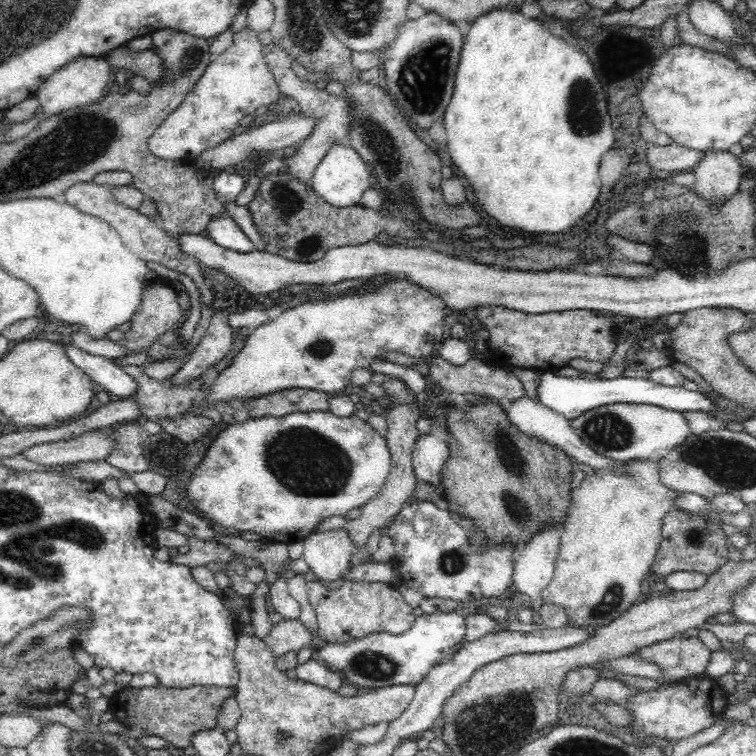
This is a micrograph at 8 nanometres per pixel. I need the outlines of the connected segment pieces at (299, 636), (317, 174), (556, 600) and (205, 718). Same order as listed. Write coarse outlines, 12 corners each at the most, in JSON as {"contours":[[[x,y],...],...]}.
{"contours":[[[282,619],[264,643],[274,658],[313,644],[300,621]],[[334,143],[310,185],[332,206],[358,206],[371,186],[367,164]],[[658,458],[571,491],[544,604],[603,627],[643,598],[678,491]],[[223,686],[124,688],[115,720],[191,746],[217,725]]]}

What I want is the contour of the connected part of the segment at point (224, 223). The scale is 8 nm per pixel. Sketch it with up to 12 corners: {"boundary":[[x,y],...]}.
{"boundary":[[212,215],[205,236],[248,254],[253,244],[228,215]]}

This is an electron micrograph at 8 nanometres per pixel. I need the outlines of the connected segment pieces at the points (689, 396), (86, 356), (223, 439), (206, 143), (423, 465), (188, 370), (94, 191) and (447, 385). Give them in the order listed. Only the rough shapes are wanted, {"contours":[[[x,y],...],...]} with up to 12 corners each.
{"contours":[[[540,377],[538,403],[568,421],[602,406],[717,409],[712,396],[644,378]],[[73,344],[73,362],[112,399],[132,399],[136,381],[112,360]],[[326,410],[215,430],[185,495],[288,544],[378,494],[386,439]],[[246,26],[147,142],[192,161],[281,97]],[[420,434],[412,461],[415,477],[438,488],[447,462],[446,441]],[[226,309],[212,314],[198,346],[169,382],[194,379],[226,356]],[[81,182],[68,204],[106,221],[141,260],[190,276],[200,304],[215,293],[196,260],[148,216],[116,201],[110,185]],[[438,354],[428,376],[445,391],[484,394],[508,410],[524,398],[518,377],[480,358],[462,366]]]}

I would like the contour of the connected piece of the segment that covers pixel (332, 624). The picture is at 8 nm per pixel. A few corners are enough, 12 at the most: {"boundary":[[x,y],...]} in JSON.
{"boundary":[[307,582],[316,636],[402,634],[415,620],[383,582]]}

